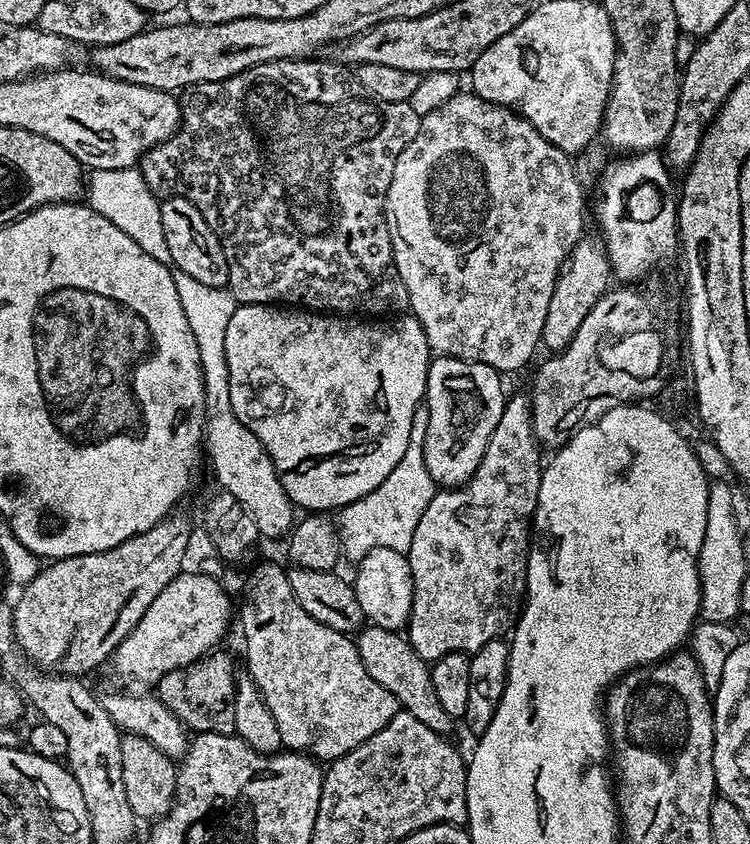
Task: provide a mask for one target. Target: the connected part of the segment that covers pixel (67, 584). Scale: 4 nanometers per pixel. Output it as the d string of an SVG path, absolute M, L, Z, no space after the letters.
M169 514L160 520L154 526L150 526L150 530L146 530L142 534L138 534L134 538L126 538L126 542L118 542L118 546L114 546L110 550L102 550L94 554L82 553L81 556L65 556L63 559L53 559L51 562L45 563L40 569L40 573L36 575L30 583L23 585L20 601L15 601L12 617L14 618L14 634L16 635L16 646L28 657L31 663L35 664L41 670L51 670L56 674L66 676L75 676L77 678L87 677L87 672L92 672L100 663L107 661L115 652L117 646L124 641L130 634L130 630L134 630L134 626L138 626L138 622L146 614L146 610L150 610L150 602L154 602L154 598L158 598L158 594L162 594L162 590L168 583L179 576L185 567L184 555L188 552L188 539L192 536L192 524L184 516L176 516L177 514Z

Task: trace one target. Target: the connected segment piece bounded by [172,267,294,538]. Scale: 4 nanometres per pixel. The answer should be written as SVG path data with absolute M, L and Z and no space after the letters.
M178 267L172 268L174 287L178 290L178 302L182 302L182 311L186 314L186 322L190 322L190 330L194 333L194 342L198 342L198 358L202 366L202 382L204 383L204 438L206 460L212 463L212 472L216 475L219 487L237 499L250 517L257 523L261 537L287 537L294 527L292 499L280 481L270 454L254 438L242 422L238 422L238 414L234 414L234 406L230 406L230 370L226 370L226 326L230 323L230 314L238 307L236 300L227 288L211 288L202 286L195 278L190 278Z

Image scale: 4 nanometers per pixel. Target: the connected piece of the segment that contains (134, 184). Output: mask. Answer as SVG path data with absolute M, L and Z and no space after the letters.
M139 167L93 171L86 180L86 203L89 208L102 214L106 222L114 222L122 234L134 238L134 242L138 242L138 246L142 246L150 258L158 258L158 262L167 268L173 267L170 249L166 247L166 233L162 230L160 200L154 189L146 186L146 178Z

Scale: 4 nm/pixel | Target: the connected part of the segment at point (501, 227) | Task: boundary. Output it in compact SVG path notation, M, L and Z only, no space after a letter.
M471 90L457 92L449 100L442 102L442 106L438 106L438 110L430 110L430 114L420 118L420 129L414 138L414 142L410 142L406 146L406 150L402 150L402 154L398 154L398 162L394 162L394 178L390 178L388 198L384 201L384 217L388 220L388 233L392 239L392 261L395 262L398 274L408 291L408 306L411 315L415 316L416 321L422 326L422 330L428 339L429 349L433 353L442 356L453 356L459 360L482 362L486 366L496 369L501 374L516 372L519 368L524 368L531 362L532 355L536 352L536 347L539 349L542 344L540 339L542 326L546 322L546 310L550 306L550 294L554 294L554 286L556 285L556 279L560 276L560 269L568 261L568 255L572 253L574 246L586 232L586 228L584 228L584 192L580 189L580 180L576 177L576 172L572 169L572 164L568 160L571 160L569 153L565 152L563 148L551 144L542 134L538 134L538 130L534 130L534 126L526 117L520 115L519 112L513 112L511 108L503 104L486 102Z

